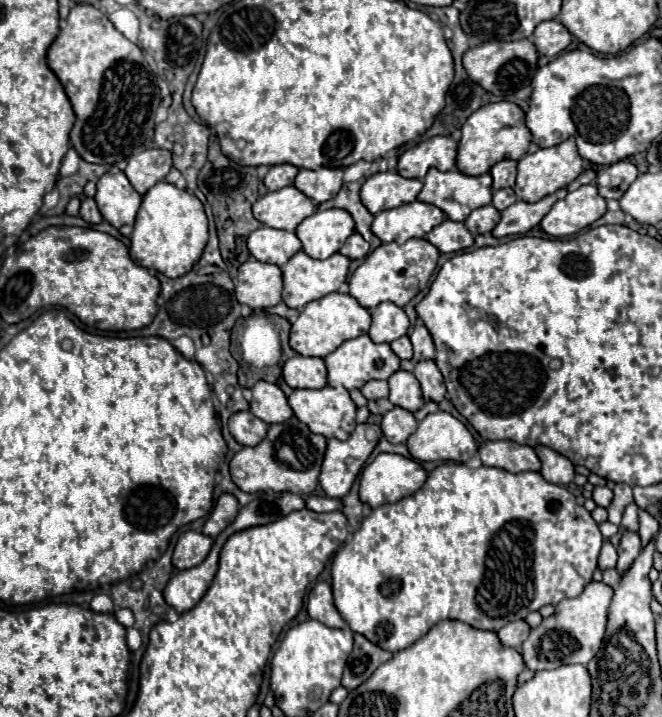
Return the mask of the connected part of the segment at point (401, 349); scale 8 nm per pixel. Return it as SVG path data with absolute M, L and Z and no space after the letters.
M404 335L404 337L400 337L400 339L396 339L394 343L392 343L392 351L400 357L400 359L412 359L412 343L410 343L410 339Z

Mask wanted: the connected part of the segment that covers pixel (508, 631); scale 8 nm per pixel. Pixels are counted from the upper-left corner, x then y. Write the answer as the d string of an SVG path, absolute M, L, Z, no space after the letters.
M514 621L514 623L508 623L504 625L500 631L498 631L498 637L500 637L500 643L504 647L512 647L512 649L520 649L520 645L524 643L524 639L528 637L530 633L530 627L526 621Z

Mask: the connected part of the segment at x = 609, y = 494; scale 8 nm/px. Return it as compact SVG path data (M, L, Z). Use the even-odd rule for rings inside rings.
M594 487L592 499L594 499L594 503L596 503L598 507L608 509L608 507L610 507L610 503L612 503L612 499L614 499L614 491L612 491L612 489L608 489L608 487Z

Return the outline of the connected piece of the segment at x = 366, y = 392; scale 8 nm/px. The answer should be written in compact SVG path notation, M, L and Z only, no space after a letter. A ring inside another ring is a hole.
M368 381L362 387L362 395L370 401L370 399L384 399L388 397L388 381Z

